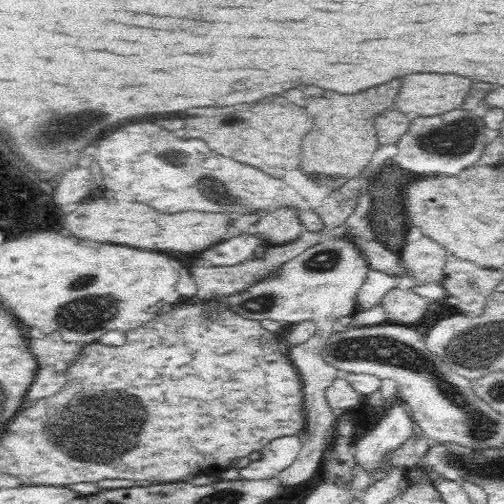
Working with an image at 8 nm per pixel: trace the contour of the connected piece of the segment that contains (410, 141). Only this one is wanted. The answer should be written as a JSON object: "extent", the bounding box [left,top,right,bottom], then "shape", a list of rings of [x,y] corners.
{"extent":[392,109,487,175],"shape":[[[455,109],[434,116],[412,117],[408,132],[397,143],[398,156],[392,164],[402,170],[412,170],[416,175],[455,175],[463,168],[478,163],[487,144],[484,129],[487,126],[468,110]]]}

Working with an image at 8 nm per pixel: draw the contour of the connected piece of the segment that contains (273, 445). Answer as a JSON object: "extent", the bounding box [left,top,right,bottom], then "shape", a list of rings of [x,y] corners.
{"extent":[238,435,302,480],"shape":[[[296,435],[278,436],[258,450],[258,458],[238,470],[238,480],[270,480],[278,478],[301,451],[302,442]]]}

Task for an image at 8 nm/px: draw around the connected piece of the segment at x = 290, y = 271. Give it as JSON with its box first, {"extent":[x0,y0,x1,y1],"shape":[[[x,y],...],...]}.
{"extent":[225,237,368,324],"shape":[[[331,237],[283,264],[273,276],[225,300],[232,305],[232,311],[250,320],[270,319],[283,324],[304,320],[315,324],[324,320],[334,322],[353,314],[355,296],[368,270],[368,264],[351,244]]]}

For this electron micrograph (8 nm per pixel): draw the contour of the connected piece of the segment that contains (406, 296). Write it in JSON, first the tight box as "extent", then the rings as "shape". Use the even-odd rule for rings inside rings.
{"extent":[382,287,430,325],"shape":[[[395,287],[384,294],[382,302],[389,317],[388,322],[406,325],[420,320],[428,309],[430,300],[416,294],[412,289],[400,290]]]}

